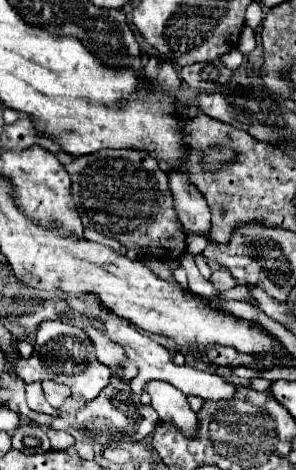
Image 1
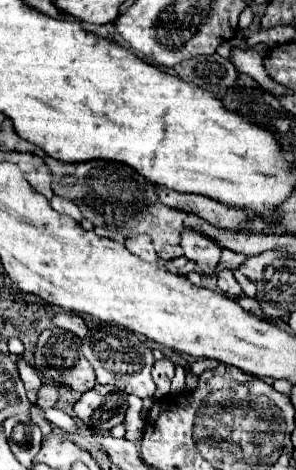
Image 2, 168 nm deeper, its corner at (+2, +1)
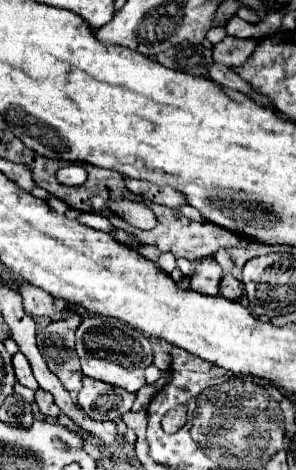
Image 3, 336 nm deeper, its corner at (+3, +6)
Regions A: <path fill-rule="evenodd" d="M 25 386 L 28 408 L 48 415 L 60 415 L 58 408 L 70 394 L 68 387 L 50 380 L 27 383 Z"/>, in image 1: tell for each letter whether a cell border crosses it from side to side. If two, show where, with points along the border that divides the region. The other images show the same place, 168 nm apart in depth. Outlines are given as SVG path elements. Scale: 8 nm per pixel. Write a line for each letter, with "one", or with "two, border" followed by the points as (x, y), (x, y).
A: two, border (41, 383), (44, 397), (57, 409)

